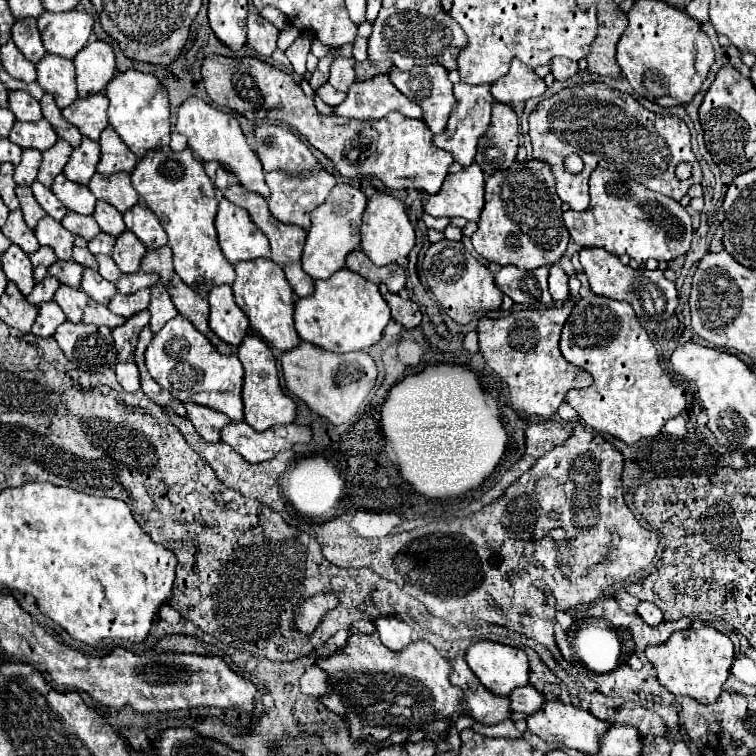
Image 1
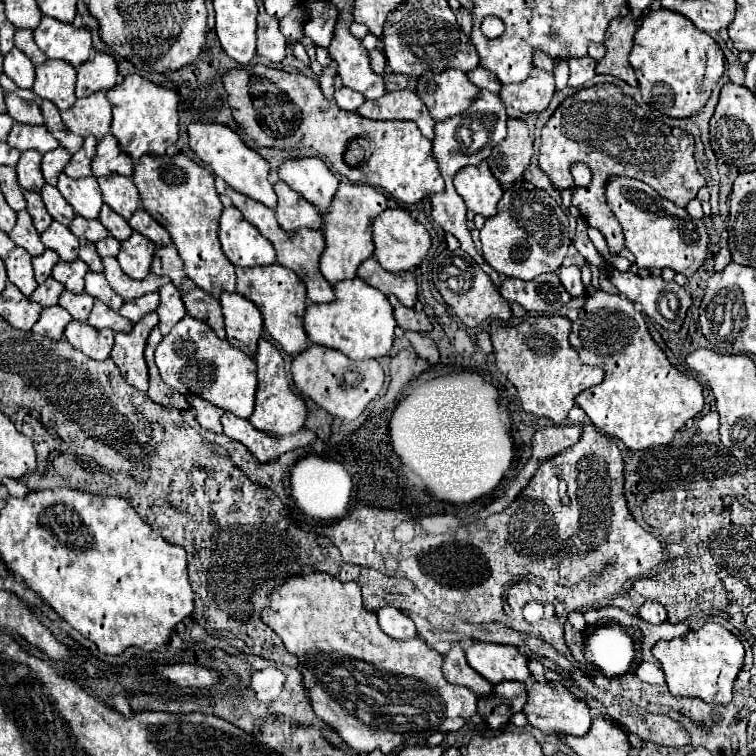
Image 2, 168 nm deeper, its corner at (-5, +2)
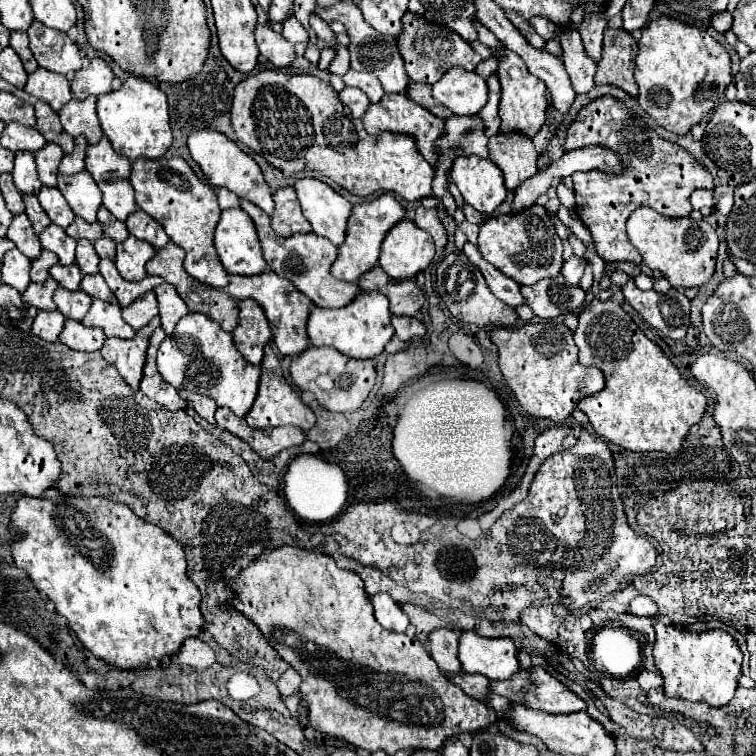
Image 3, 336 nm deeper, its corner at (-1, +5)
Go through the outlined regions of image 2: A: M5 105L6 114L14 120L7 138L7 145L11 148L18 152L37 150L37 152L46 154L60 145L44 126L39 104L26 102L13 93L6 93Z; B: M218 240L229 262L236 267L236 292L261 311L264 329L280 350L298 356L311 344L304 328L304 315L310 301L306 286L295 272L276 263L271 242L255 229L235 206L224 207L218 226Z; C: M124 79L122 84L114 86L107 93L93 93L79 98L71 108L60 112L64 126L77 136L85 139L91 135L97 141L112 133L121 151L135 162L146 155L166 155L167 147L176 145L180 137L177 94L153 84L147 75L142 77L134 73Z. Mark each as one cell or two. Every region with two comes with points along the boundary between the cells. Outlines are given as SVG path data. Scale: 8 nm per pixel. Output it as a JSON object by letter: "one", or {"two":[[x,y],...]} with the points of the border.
{"A":{"two":[[14,122],[29,125],[43,125]]},"B":{"two":[[275,263],[255,266],[236,267]]},"C":{"two":[[106,93],[111,110],[110,132]]}}

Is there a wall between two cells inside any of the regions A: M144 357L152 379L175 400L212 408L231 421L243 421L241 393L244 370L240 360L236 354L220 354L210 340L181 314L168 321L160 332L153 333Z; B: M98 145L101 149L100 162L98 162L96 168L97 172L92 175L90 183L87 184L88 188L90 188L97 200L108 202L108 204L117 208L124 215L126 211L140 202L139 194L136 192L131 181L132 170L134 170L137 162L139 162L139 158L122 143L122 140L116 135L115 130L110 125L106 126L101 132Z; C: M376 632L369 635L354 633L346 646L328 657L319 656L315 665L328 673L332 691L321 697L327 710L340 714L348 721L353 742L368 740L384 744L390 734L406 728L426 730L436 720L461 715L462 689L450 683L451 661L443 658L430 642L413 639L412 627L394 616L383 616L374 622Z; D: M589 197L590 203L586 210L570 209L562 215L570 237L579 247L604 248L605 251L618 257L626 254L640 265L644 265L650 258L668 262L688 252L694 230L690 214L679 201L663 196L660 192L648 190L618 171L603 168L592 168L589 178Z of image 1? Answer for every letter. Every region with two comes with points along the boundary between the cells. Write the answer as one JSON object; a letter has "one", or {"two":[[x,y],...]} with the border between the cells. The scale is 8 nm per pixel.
{"A":"one","B":{"two":[[97,172],[109,174],[115,171],[125,171],[130,173]]},"C":{"two":[[376,632],[379,639],[393,651],[400,651],[413,641]]},"D":"one"}

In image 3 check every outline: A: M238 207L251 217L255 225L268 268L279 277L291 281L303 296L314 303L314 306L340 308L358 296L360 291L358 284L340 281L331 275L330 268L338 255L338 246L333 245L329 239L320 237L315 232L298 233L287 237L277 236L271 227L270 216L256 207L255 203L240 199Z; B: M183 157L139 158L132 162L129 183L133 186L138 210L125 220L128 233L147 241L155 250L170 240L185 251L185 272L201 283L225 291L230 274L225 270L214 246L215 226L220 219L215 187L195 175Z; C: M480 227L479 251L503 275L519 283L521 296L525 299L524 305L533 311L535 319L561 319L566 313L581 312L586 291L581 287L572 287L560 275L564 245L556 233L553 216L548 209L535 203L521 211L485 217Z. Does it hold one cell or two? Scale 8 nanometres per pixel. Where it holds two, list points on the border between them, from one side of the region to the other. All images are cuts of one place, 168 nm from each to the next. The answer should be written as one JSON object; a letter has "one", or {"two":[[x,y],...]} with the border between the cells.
{"A":"one","B":{"two":[[138,210],[143,210],[154,218],[170,239]]},"C":{"two":[[559,274],[554,277],[541,278],[531,285],[520,286]]}}

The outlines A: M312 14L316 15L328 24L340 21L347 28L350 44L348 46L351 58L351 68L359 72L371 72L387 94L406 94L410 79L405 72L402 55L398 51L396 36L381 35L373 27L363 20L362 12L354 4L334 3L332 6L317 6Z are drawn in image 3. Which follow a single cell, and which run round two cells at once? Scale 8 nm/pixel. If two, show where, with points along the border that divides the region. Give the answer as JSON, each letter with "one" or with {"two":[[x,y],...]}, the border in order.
{"A":"one"}

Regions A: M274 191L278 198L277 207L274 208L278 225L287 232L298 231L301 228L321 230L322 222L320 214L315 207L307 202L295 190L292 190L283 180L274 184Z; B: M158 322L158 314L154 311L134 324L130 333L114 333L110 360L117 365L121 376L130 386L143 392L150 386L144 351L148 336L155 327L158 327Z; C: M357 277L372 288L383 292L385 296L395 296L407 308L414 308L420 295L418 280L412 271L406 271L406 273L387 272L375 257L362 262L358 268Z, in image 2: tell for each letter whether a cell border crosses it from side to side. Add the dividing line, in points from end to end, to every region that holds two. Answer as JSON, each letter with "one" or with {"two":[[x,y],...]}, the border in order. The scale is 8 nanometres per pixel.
{"A":"one","B":"one","C":"one"}

